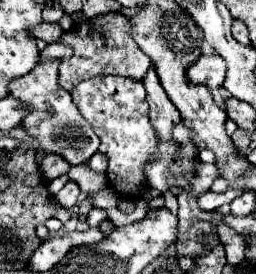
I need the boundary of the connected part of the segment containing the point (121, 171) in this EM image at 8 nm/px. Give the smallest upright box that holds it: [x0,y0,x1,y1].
[72,76,158,200]

